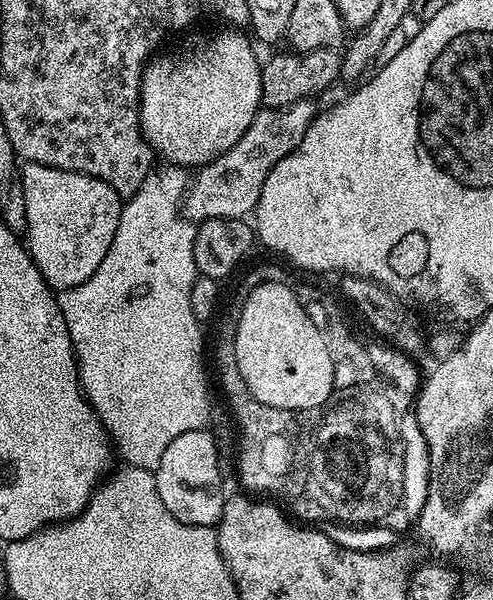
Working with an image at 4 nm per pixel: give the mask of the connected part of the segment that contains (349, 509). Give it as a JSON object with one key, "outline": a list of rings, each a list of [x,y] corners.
{"outline":[[[226,338],[226,340],[220,341],[214,356],[218,359],[218,380],[222,383],[222,392],[226,395],[226,404],[230,407],[230,412],[234,415],[235,422],[238,423],[238,480],[247,488],[243,488],[247,493],[265,494],[267,497],[277,498],[302,522],[318,522],[314,520],[322,520],[321,522],[353,526],[377,525],[381,521],[382,513],[389,511],[396,499],[402,499],[404,454],[402,453],[401,434],[398,429],[400,416],[396,411],[396,407],[388,402],[388,398],[385,397],[383,391],[374,386],[344,388],[335,391],[333,397],[327,400],[325,404],[321,404],[319,408],[305,408],[295,412],[287,408],[273,408],[272,406],[264,406],[264,402],[257,400],[248,390],[248,386],[244,386],[244,378],[240,378],[240,370],[234,365],[233,339]]]}

